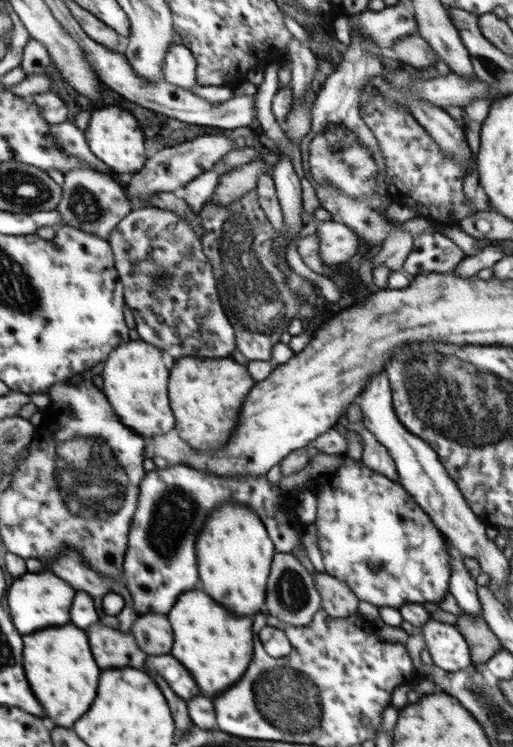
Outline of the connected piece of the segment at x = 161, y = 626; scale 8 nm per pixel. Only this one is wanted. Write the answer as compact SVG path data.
M150 612L139 616L130 631L147 655L171 654L173 628L166 613Z

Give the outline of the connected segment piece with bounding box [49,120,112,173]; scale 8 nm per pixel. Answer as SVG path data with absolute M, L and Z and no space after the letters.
M62 121L60 124L50 124L50 134L53 135L55 143L67 154L77 156L91 168L97 167L98 172L112 173L110 167L105 162L102 162L87 145L85 139L85 131L70 121Z

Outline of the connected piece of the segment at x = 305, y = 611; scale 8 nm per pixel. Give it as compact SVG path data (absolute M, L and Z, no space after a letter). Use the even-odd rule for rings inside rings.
M280 552L274 555L266 587L266 608L262 610L292 626L306 626L321 609L321 596L315 589L312 574L292 555Z

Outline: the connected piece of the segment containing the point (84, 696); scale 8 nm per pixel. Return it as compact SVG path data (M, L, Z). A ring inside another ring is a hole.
M72 624L26 634L25 670L30 690L40 702L50 726L72 729L96 698L100 668L90 652L86 632Z

